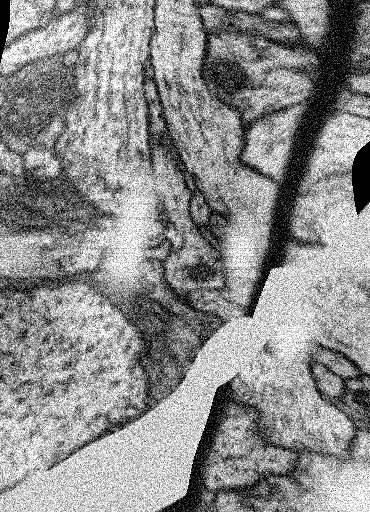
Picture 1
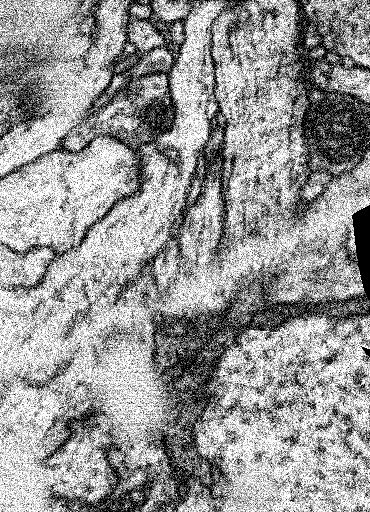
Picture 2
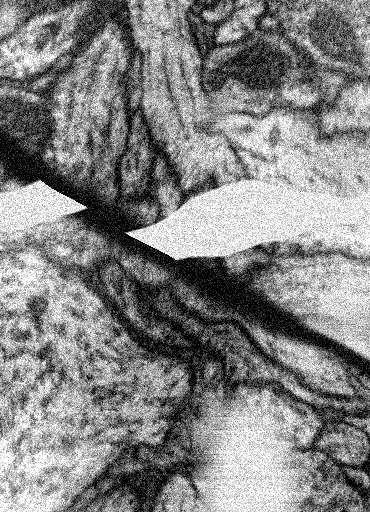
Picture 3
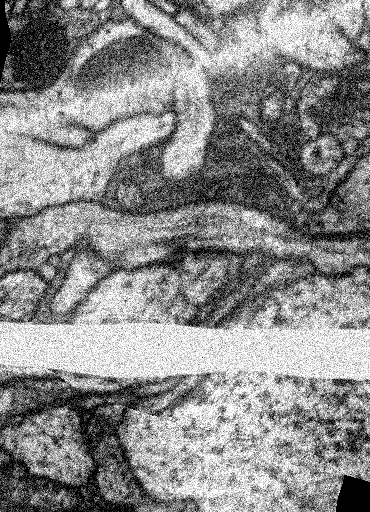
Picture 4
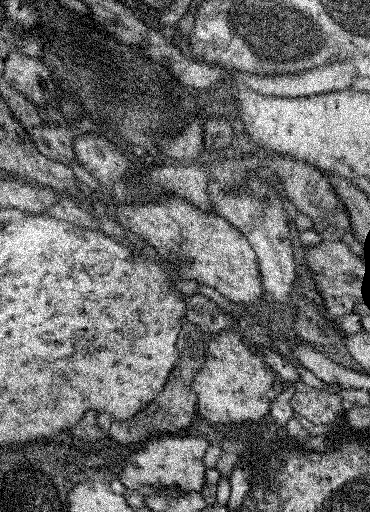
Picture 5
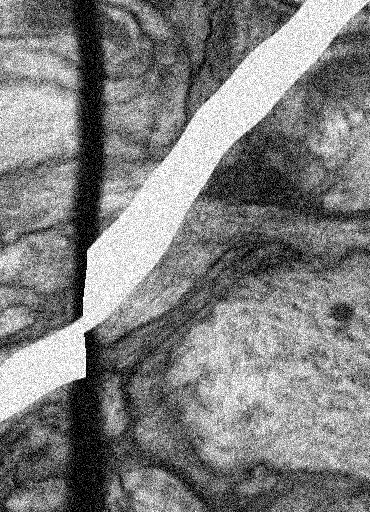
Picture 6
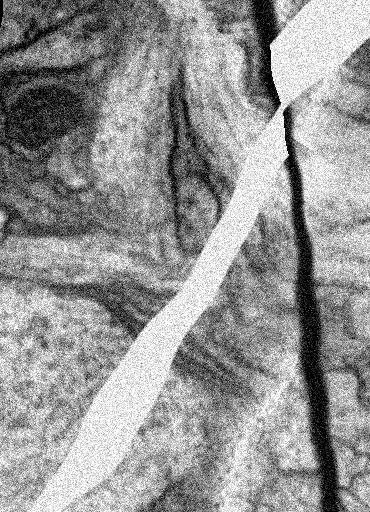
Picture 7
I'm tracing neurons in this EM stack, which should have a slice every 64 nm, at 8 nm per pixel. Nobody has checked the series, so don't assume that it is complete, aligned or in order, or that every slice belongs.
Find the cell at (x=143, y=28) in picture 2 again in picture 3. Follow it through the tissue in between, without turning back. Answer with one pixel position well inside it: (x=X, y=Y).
(x=224, y=8)

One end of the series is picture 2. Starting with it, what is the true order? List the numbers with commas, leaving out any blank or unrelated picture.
2, 1, 7, 3, 6, 4, 5

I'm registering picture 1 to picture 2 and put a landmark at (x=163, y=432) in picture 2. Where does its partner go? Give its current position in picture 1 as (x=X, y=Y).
(x=172, y=375)

